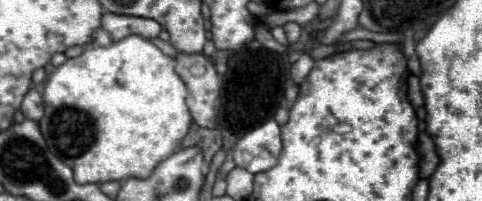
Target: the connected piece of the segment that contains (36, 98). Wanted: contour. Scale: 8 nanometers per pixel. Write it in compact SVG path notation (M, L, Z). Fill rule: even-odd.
M30 88L22 100L22 106L20 106L22 114L30 120L40 120L40 116L44 116L44 102L42 102L42 96L40 92L36 92L34 88Z

